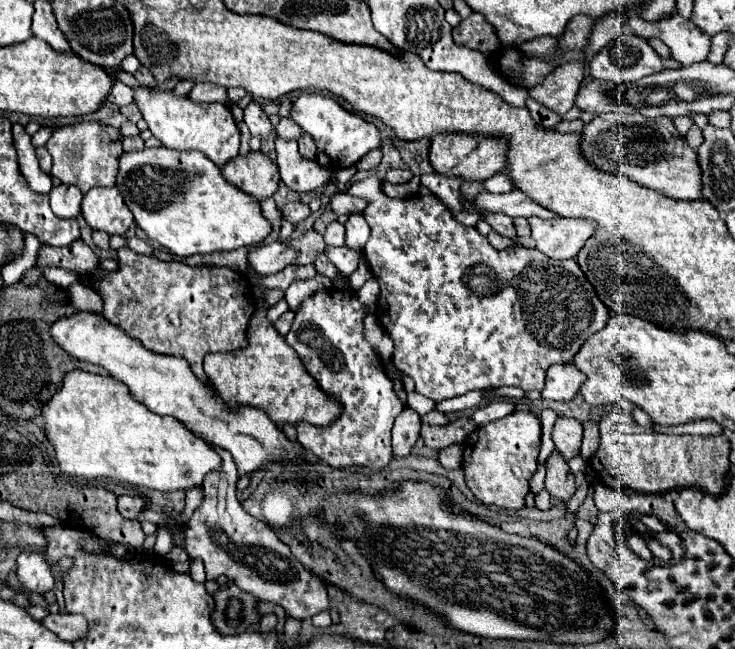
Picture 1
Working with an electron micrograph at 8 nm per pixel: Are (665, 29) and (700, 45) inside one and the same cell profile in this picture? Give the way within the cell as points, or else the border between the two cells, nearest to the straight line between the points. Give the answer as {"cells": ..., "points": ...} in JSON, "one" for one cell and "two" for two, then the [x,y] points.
{"cells":"one","points":[[690,51]]}

